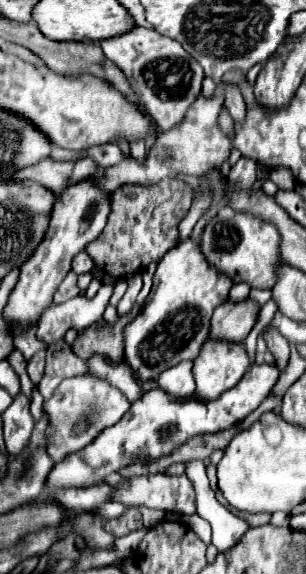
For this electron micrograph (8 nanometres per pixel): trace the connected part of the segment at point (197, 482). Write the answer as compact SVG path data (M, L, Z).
M192 460L186 462L186 470L184 470L186 478L192 482L194 492L196 492L196 514L202 516L210 526L212 526L212 544L218 548L218 552L226 552L232 546L236 546L240 542L240 538L248 532L248 524L234 516L232 512L228 512L214 496L208 478L206 478L206 470L204 470L204 462Z

